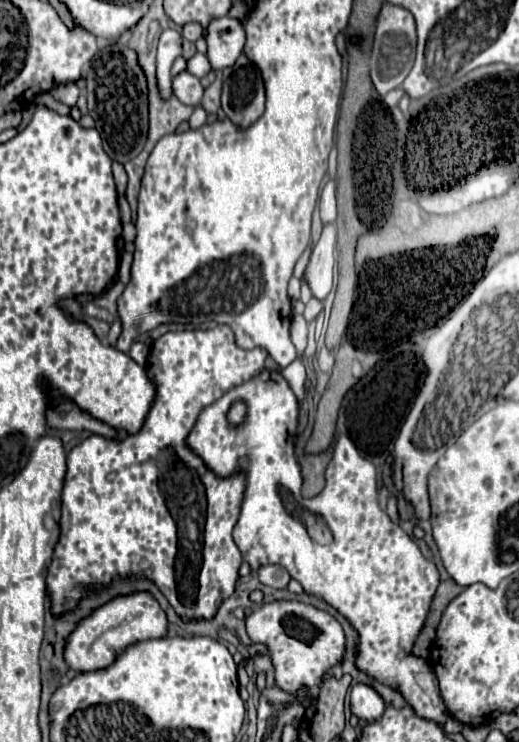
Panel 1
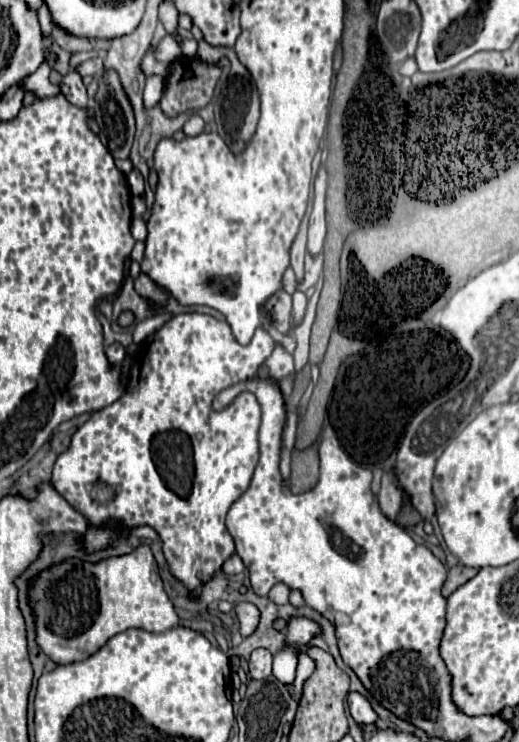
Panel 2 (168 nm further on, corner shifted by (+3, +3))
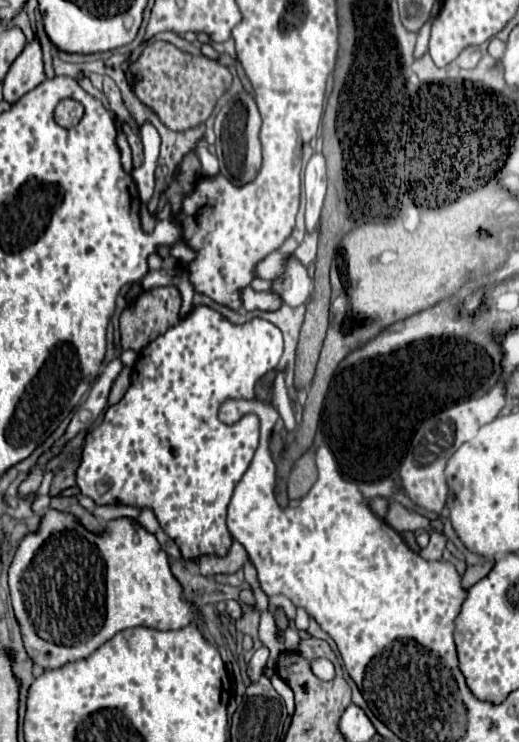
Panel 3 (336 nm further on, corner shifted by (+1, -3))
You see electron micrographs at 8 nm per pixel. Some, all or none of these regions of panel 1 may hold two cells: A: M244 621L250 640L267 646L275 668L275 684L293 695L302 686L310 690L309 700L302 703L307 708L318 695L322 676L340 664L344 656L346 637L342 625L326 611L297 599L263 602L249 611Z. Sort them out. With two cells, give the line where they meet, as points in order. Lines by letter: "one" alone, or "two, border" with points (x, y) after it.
A: one

